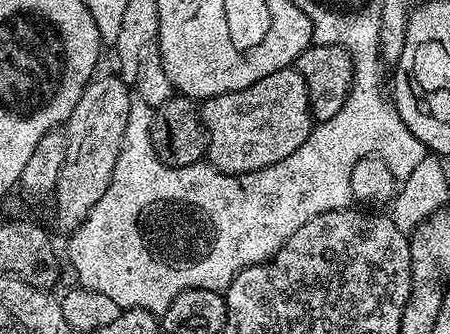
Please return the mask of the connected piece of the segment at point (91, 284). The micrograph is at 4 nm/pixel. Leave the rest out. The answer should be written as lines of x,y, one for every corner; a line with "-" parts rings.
381,16
375,21
315,21
311,24
314,44
340,45
349,51
355,74
345,107
341,107
333,119
318,122
309,139
305,139
289,159
281,159
281,163
273,163
273,167
261,167
256,173
232,175
214,169
210,163
185,167
166,165
153,151
151,142
155,110
140,97
132,96
129,120
125,122
125,139
117,155
113,179
109,179
111,189
107,189
103,201
98,202
99,209
89,211
85,220
68,236
71,238
67,241
65,261
71,264
79,280
76,282
89,291
101,291
101,295
113,299
120,310
147,309
161,315
181,291
226,291
242,269
270,261
297,227
330,209
348,208
353,201
350,176
359,160
379,157
396,175
413,171
421,156
421,146
395,110
394,100
383,94
385,66
379,58
380,24

